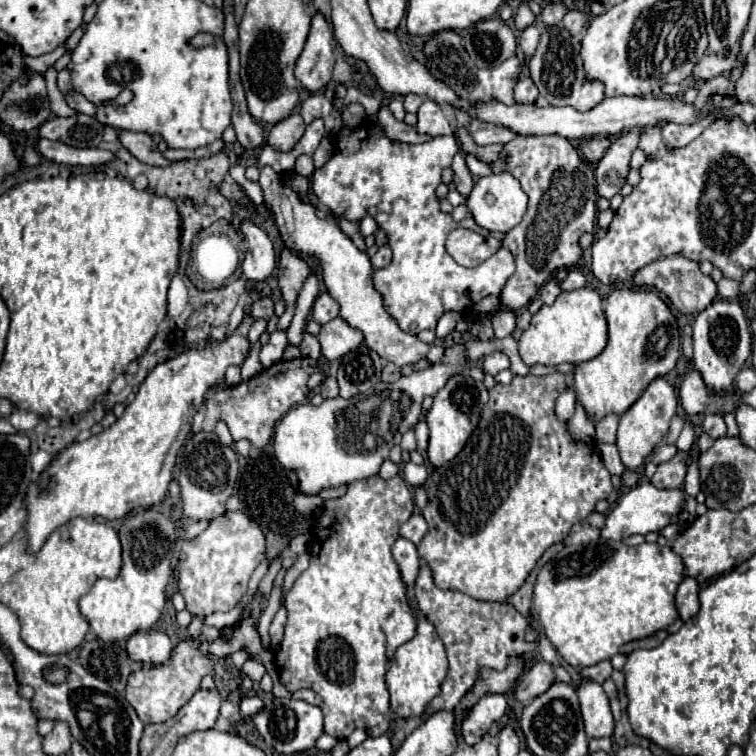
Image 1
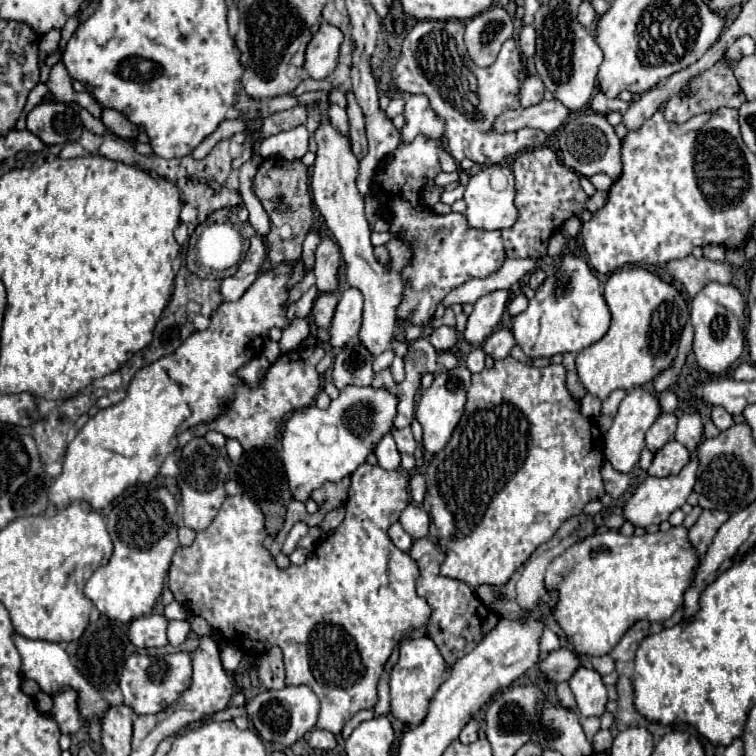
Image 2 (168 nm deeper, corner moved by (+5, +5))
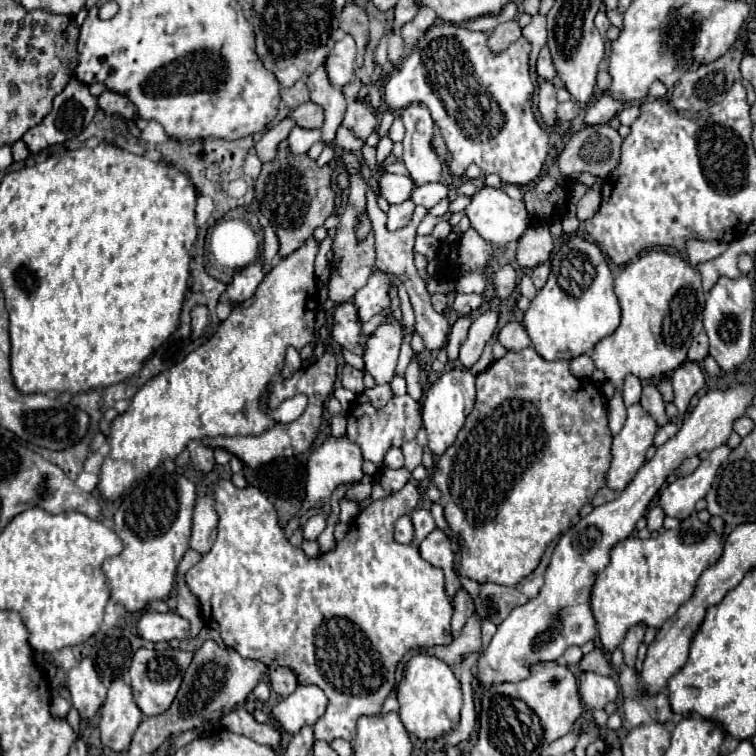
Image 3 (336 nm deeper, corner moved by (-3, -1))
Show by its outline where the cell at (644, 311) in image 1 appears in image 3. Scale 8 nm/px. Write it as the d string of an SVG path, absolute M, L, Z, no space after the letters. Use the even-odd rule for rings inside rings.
M648 251L628 263L614 279L614 293L622 307L622 323L588 353L594 367L604 371L616 389L608 403L608 426L612 435L616 435L626 421L626 407L622 403L626 375L636 375L640 381L654 381L678 369L686 361L692 339L702 333L702 309L706 301L700 275L694 267L684 257L666 251Z

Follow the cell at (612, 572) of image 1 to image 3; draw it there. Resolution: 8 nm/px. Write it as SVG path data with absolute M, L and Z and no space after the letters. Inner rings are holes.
M696 515L658 537L638 539L636 535L630 535L616 543L610 551L610 563L596 577L590 595L602 649L612 653L620 647L626 631L636 623L660 629L692 597L700 573L712 567L722 551L724 537L716 535L708 523L698 521Z

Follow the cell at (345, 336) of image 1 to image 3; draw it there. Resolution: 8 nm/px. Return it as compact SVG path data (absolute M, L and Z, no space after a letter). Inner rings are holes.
M374 271L368 283L354 295L354 305L358 311L360 323L366 323L376 313L380 313L384 305L388 305L388 285L390 283L392 279L386 273Z

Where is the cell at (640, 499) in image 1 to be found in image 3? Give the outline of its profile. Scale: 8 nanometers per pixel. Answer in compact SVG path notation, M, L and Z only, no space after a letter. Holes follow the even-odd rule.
M726 445L716 447L714 451L710 451L710 455L700 463L700 467L694 473L662 487L658 505L662 507L664 515L676 517L676 519L690 517L694 511L694 505L712 487L716 469L722 465L722 461L728 457L728 453L730 453L730 447L726 447Z

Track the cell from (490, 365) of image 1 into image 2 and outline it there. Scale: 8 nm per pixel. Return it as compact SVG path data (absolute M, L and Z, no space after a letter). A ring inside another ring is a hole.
M500 327L484 341L484 351L488 355L492 355L494 359L504 359L514 345L516 345L516 341L514 341L512 331L506 327Z

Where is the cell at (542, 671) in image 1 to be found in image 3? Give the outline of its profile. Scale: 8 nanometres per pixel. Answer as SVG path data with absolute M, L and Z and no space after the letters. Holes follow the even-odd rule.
M594 649L592 653L584 655L580 659L578 667L580 667L580 671L594 671L598 675L614 675L616 673L616 669L608 663L606 653L602 649Z

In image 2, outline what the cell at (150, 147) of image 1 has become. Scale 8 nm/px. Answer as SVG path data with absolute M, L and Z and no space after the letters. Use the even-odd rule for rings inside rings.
M102 107L100 119L110 129L110 133L114 133L114 135L118 135L122 139L136 139L134 123L130 123L120 111L116 111L112 107Z

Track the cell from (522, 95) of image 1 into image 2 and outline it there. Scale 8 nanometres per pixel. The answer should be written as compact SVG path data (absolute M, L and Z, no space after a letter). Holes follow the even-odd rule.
M526 77L526 81L520 87L520 99L522 105L536 105L544 101L544 83L540 83L540 77Z

